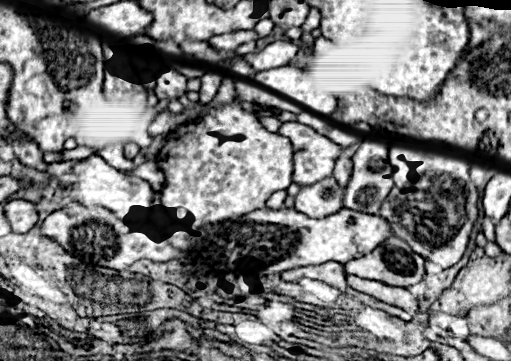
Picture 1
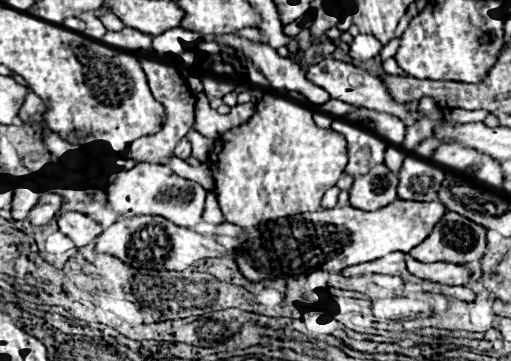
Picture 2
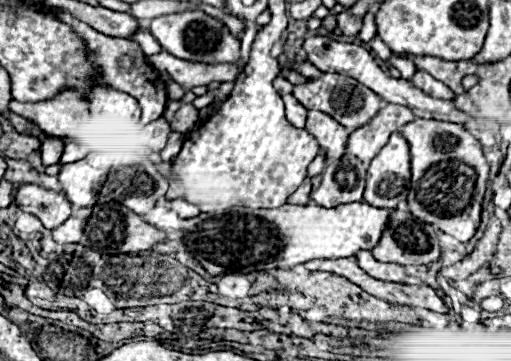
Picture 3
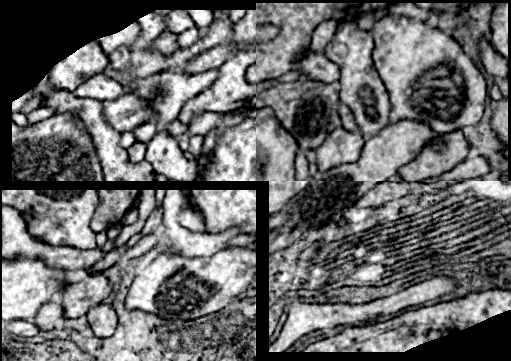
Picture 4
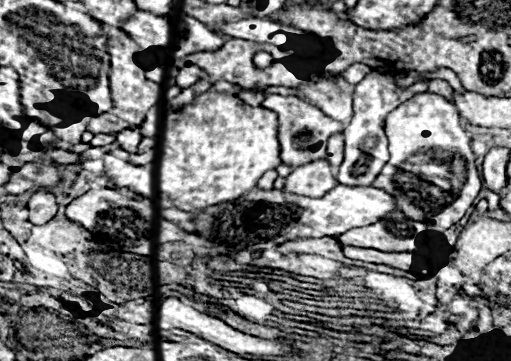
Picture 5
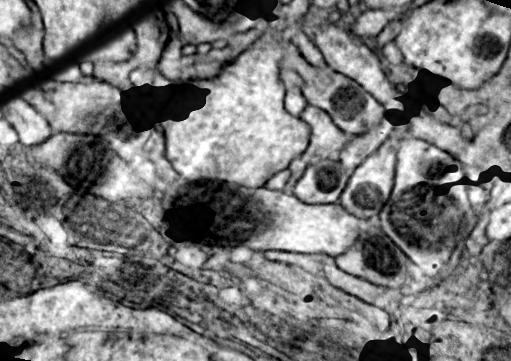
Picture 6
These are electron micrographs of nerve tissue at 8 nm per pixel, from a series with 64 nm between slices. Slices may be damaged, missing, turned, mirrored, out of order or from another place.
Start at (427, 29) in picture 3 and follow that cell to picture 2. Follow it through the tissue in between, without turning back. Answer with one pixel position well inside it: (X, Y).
(453, 40)

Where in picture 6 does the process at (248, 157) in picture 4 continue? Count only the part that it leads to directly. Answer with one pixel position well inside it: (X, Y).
(238, 131)

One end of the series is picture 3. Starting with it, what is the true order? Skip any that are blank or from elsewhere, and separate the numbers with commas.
3, 6, 2, 1, 5, 4

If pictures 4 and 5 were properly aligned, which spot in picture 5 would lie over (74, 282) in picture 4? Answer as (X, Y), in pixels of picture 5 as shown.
(41, 163)

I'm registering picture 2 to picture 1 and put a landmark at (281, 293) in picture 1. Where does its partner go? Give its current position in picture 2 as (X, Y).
(346, 287)

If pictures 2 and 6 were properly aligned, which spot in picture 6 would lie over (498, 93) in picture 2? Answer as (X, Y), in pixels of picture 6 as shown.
(485, 104)

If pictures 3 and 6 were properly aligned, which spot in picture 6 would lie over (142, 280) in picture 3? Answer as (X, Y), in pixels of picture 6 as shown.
(104, 226)

